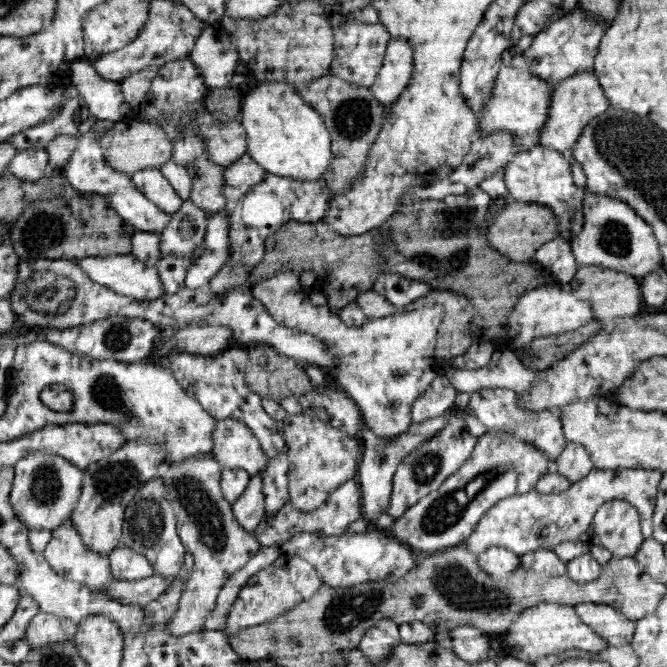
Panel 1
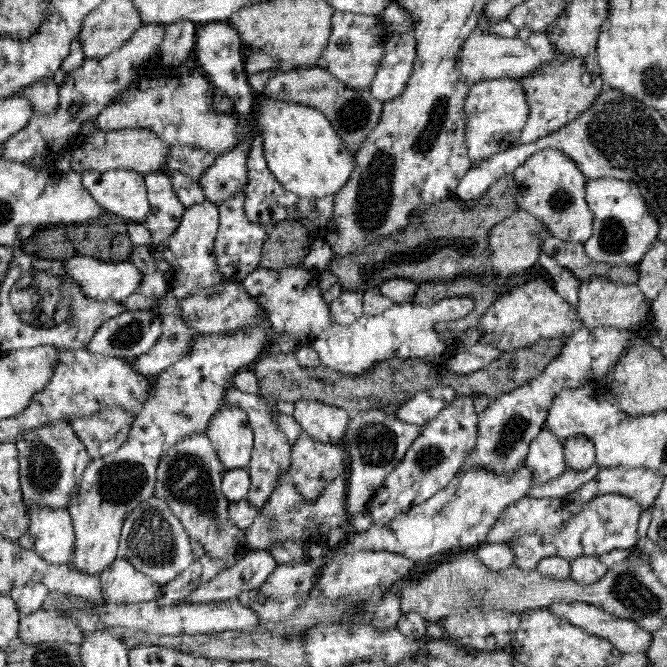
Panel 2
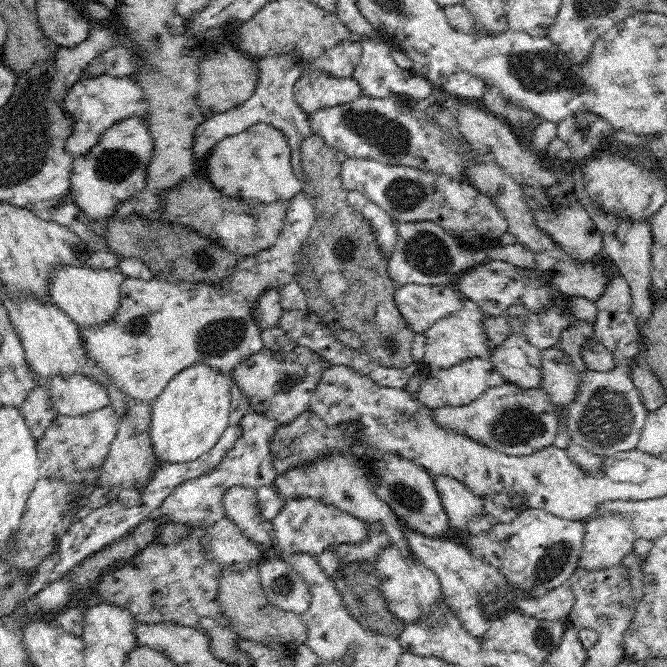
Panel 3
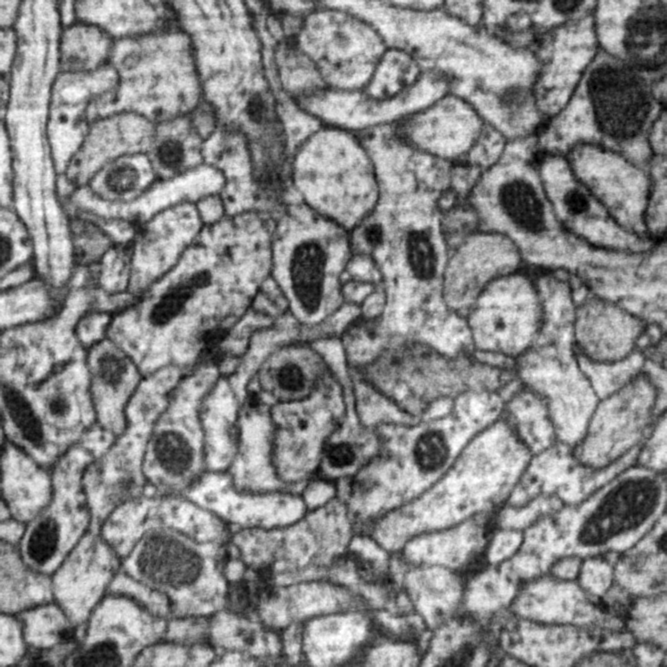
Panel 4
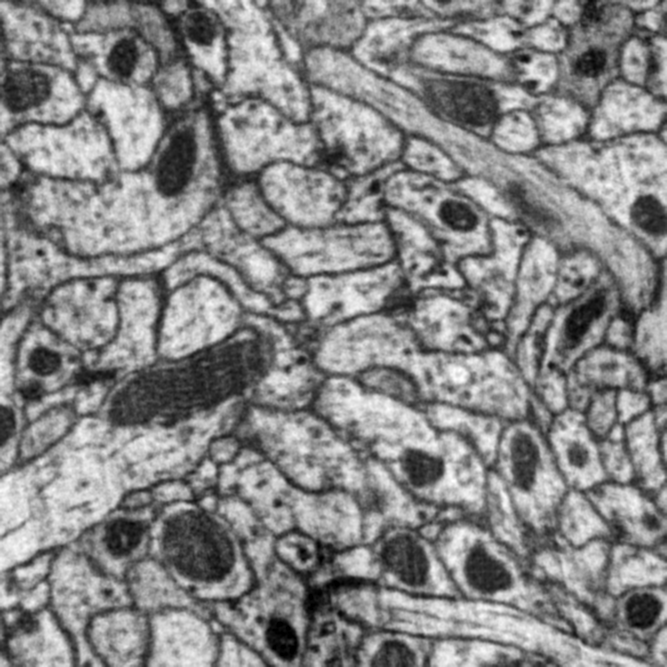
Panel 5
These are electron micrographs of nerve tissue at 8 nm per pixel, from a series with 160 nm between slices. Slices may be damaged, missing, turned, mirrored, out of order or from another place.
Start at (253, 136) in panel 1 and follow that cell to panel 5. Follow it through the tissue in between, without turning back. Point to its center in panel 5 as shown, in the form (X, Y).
(198, 315)

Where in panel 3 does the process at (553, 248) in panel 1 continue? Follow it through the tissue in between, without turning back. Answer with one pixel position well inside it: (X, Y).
(273, 101)

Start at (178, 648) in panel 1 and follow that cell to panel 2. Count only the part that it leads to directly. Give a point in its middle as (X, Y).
(150, 666)

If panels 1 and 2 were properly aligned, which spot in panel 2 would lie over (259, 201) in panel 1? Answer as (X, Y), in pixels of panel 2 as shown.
(259, 201)

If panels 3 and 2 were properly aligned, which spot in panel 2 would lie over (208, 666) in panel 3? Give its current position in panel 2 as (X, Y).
(80, 88)

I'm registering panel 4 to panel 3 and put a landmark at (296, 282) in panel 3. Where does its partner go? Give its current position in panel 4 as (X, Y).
(387, 314)

